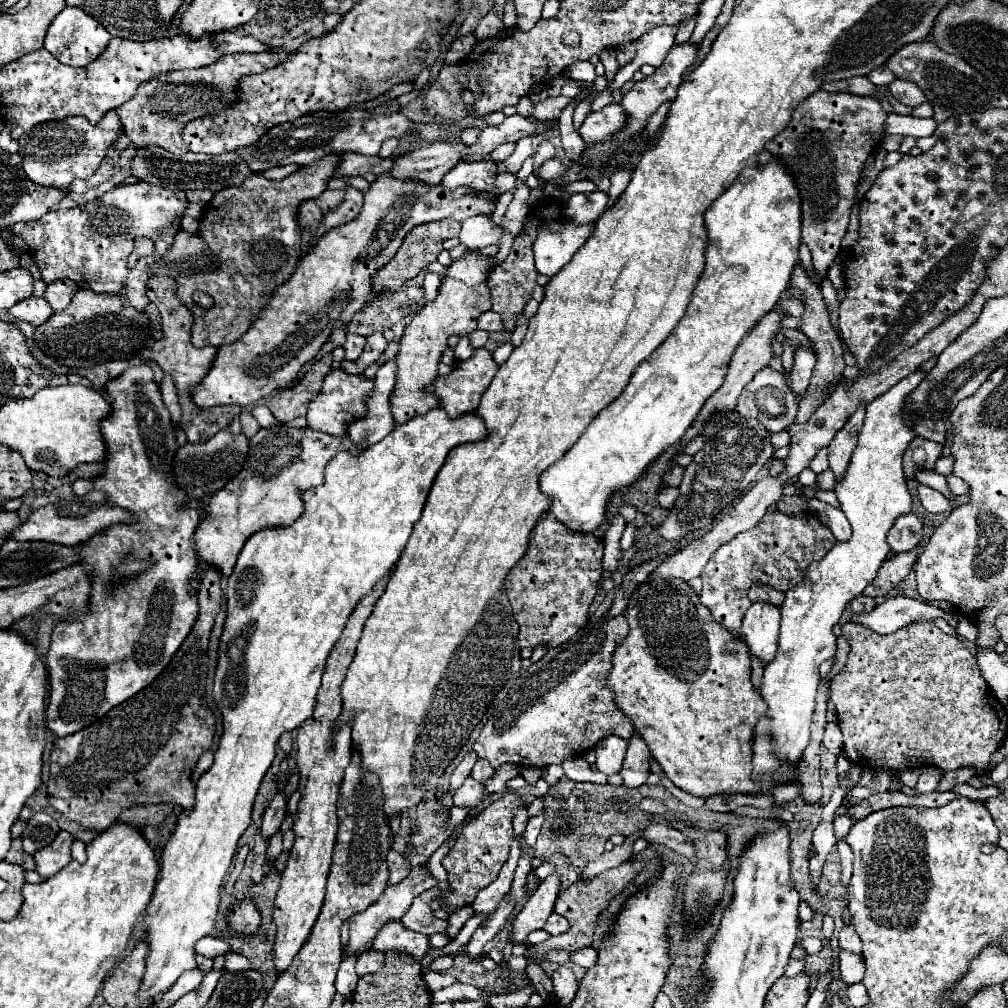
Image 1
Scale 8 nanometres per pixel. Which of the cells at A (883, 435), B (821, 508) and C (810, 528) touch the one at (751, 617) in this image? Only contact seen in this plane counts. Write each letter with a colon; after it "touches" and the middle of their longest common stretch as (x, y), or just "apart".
A: touches (778, 638)
B: apart
C: touches (742, 621)

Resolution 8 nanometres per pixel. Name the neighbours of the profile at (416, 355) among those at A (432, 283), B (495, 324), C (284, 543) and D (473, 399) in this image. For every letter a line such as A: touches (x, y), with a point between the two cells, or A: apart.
A: touches (437, 292)
B: touches (479, 315)
C: touches (417, 415)
D: touches (438, 397)

